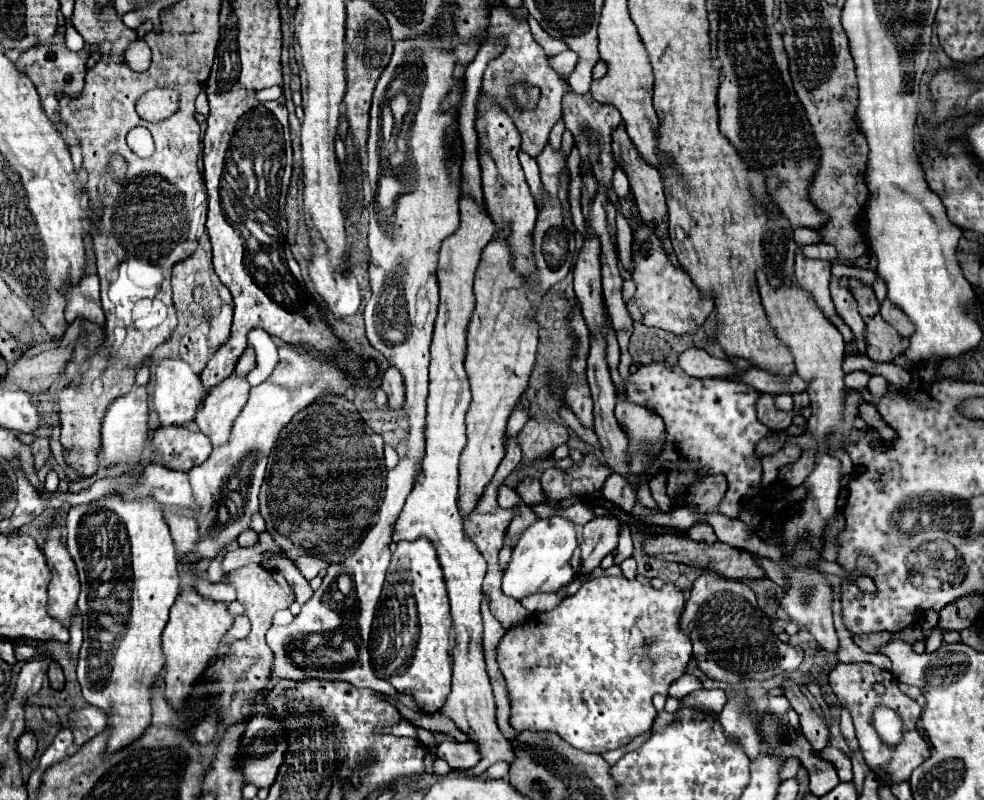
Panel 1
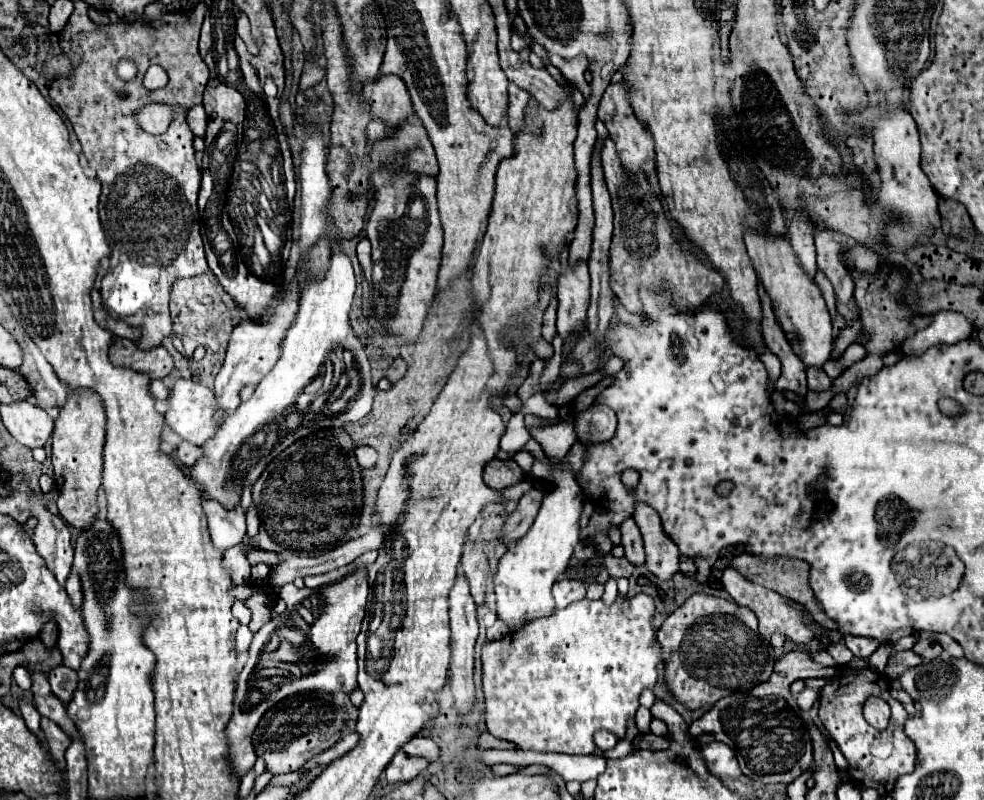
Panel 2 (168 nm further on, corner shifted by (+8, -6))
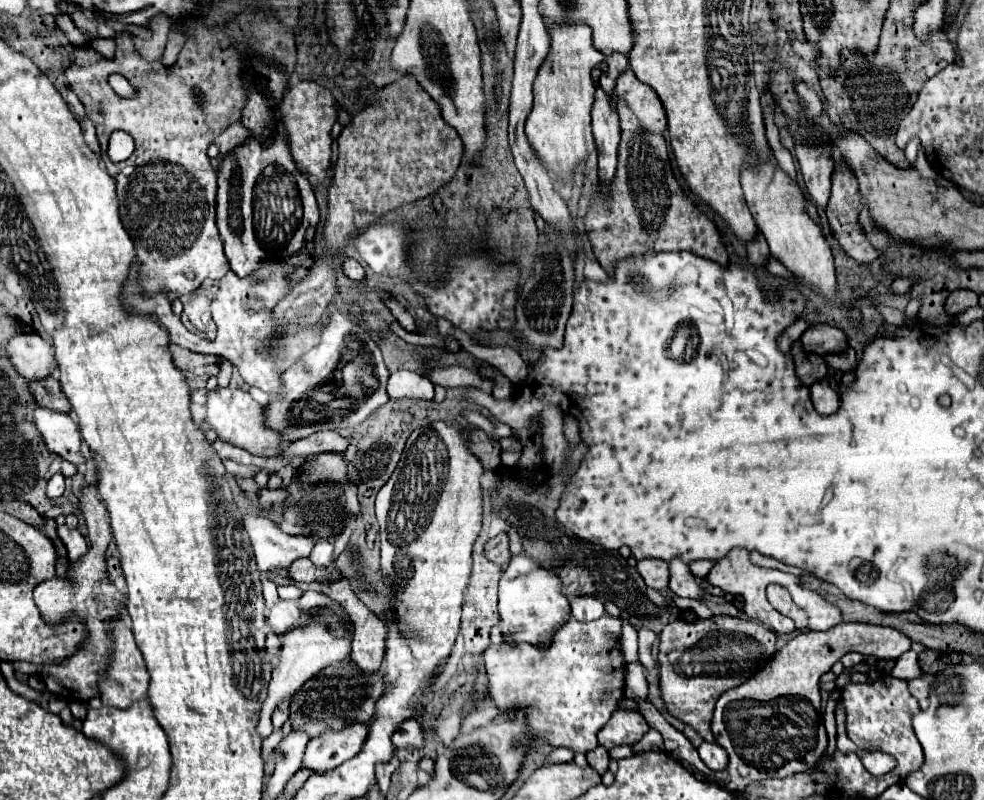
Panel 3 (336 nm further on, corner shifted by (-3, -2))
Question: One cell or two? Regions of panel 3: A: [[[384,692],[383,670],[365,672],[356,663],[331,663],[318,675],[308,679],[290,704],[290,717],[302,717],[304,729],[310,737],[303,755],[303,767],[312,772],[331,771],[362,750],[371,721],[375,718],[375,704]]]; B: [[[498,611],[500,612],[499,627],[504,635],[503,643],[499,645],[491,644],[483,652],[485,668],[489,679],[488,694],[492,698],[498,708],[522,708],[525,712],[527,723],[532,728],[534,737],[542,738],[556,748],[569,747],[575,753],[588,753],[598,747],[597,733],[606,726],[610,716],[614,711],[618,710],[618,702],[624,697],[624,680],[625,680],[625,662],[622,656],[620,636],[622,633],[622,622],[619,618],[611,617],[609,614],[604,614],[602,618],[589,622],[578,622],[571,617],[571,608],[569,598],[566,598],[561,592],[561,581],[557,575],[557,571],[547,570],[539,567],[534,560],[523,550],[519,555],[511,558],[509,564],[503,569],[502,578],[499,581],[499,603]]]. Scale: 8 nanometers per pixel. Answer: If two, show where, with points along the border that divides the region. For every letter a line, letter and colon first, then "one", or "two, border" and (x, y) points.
A: two, border (370, 722), (357, 721), (340, 729), (327, 728), (310, 738)
B: two, border (571, 618), (553, 633), (545, 647), (527, 642), (514, 645), (505, 642)

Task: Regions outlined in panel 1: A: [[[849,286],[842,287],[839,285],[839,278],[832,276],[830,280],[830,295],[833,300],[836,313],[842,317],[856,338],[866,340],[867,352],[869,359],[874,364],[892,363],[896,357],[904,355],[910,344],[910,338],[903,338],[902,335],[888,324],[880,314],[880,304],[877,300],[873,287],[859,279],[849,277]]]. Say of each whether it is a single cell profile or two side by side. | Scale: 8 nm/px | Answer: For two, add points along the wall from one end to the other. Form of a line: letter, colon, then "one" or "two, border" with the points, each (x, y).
A: two, border (848, 287), (857, 302), (858, 313), (865, 327), (865, 338)

